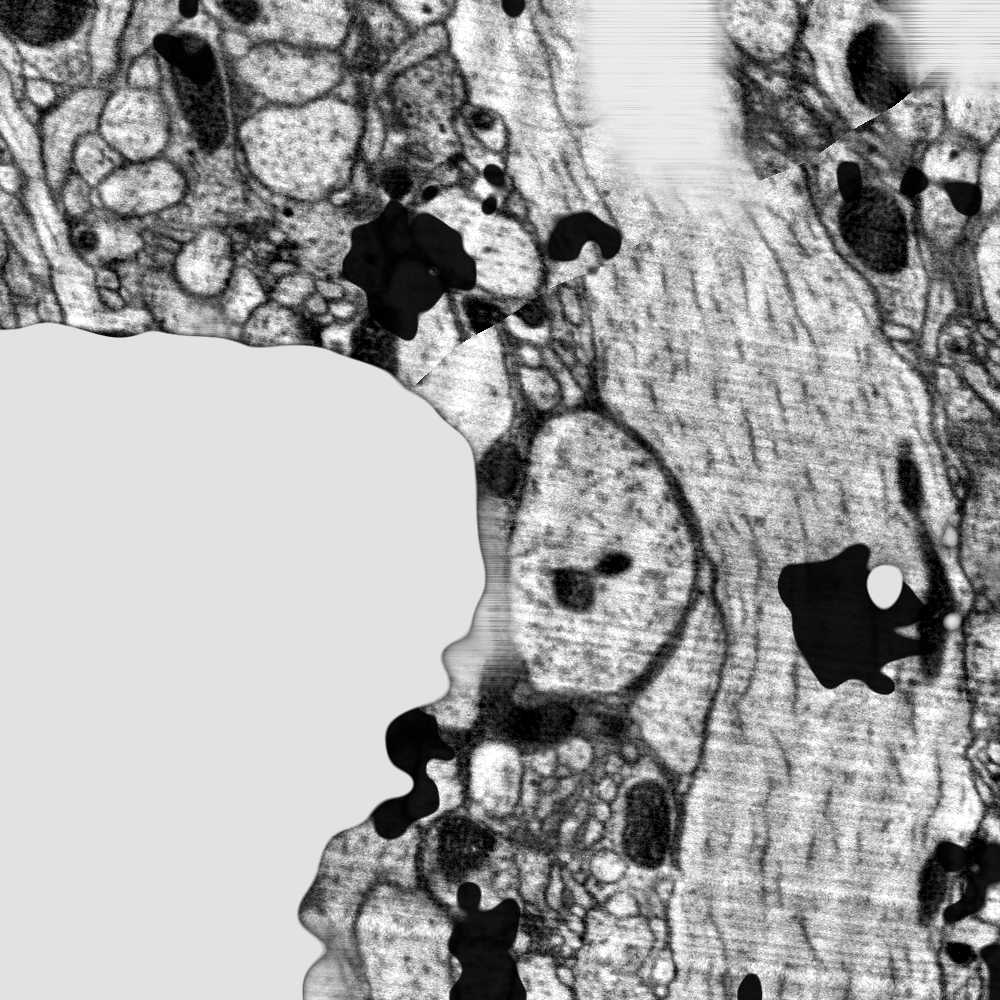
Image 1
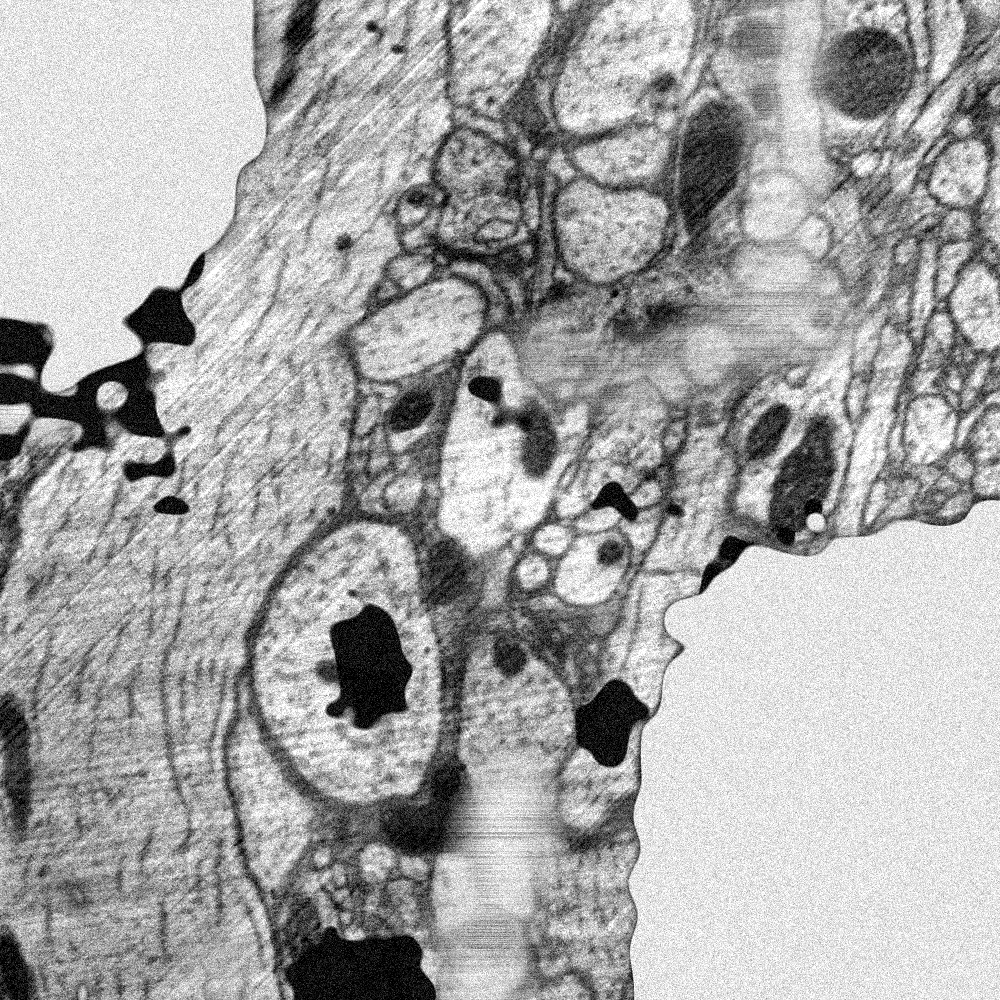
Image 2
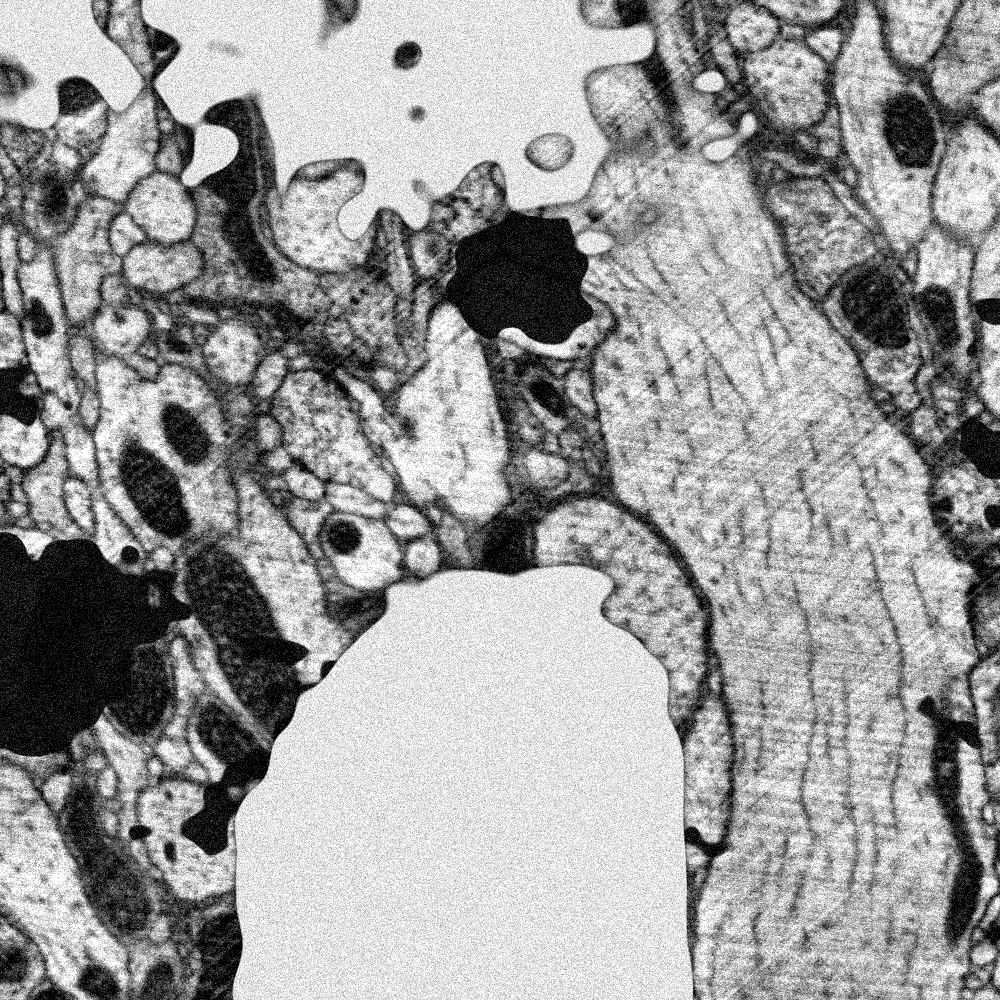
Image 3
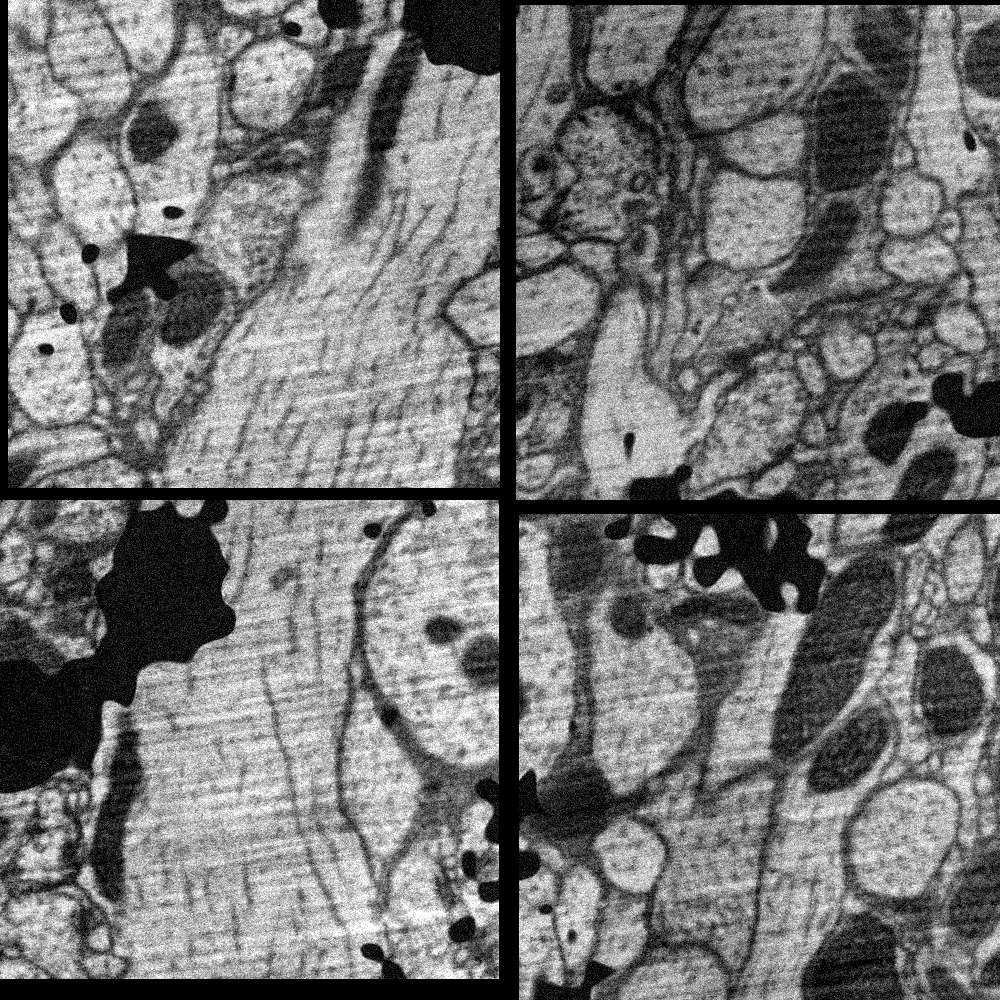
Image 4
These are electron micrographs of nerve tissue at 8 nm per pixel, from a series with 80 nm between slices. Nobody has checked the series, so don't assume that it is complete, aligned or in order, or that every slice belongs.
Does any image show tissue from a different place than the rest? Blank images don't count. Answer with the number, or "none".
none

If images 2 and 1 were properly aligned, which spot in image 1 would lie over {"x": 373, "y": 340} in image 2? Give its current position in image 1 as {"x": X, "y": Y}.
{"x": 535, "y": 259}

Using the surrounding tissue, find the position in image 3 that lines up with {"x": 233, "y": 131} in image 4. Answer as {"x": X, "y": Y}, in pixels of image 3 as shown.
{"x": 828, "y": 139}

